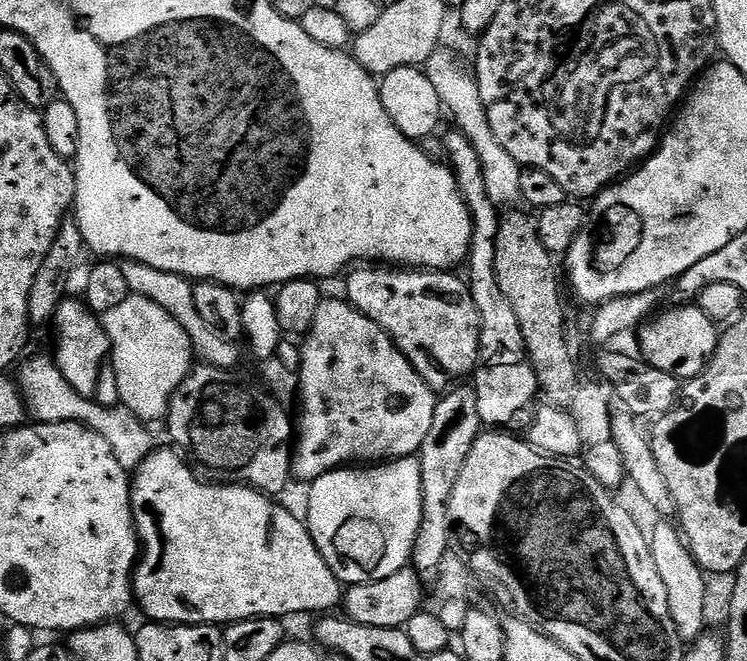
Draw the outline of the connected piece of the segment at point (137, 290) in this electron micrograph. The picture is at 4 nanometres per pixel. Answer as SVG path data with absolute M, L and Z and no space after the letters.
M124 260L120 264L120 269L122 275L128 280L129 293L150 298L150 302L158 302L158 306L162 306L162 310L166 310L172 315L178 322L178 326L182 326L182 330L186 330L192 343L193 353L203 363L208 364L211 368L232 370L237 367L235 364L240 360L240 348L238 346L240 344L216 332L203 321L194 304L193 281L189 280L187 276L159 272L137 260Z

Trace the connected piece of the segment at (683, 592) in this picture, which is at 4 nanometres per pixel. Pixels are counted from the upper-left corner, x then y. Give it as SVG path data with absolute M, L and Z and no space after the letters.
M660 522L648 536L648 545L654 558L654 566L658 566L658 574L662 578L662 586L666 586L666 602L670 602L670 618L674 618L674 626L680 639L691 642L705 635L705 595L706 573L698 566L692 557L687 543L682 539L682 533L675 523Z

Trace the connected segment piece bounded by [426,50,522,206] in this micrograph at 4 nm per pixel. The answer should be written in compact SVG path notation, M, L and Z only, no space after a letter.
M437 50L430 57L426 65L426 73L434 89L438 90L438 97L443 104L443 111L456 119L455 127L470 142L470 146L474 146L478 162L482 162L482 170L486 178L486 194L490 194L490 202L494 202L498 206L504 204L517 203L520 200L520 174L522 166L514 159L510 158L510 153L502 150L502 142L498 142L498 138L494 138L494 130L490 130L490 118L486 118L486 110L482 106L482 98L478 94L478 82L475 75L471 71L468 72L445 50Z

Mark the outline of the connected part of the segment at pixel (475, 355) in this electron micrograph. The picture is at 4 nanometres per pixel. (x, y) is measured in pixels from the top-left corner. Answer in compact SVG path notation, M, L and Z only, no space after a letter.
M356 266L347 273L347 276L347 303L351 304L353 308L357 308L366 318L370 318L370 322L377 324L377 326L396 343L398 350L402 350L402 354L414 366L414 370L417 374L419 374L433 390L447 390L453 387L457 382L471 377L473 373L475 373L476 364L480 361L480 315L478 314L478 306L474 306L474 298L470 294L467 283L465 283L461 277L459 280L456 274L448 270L417 270L407 266Z

